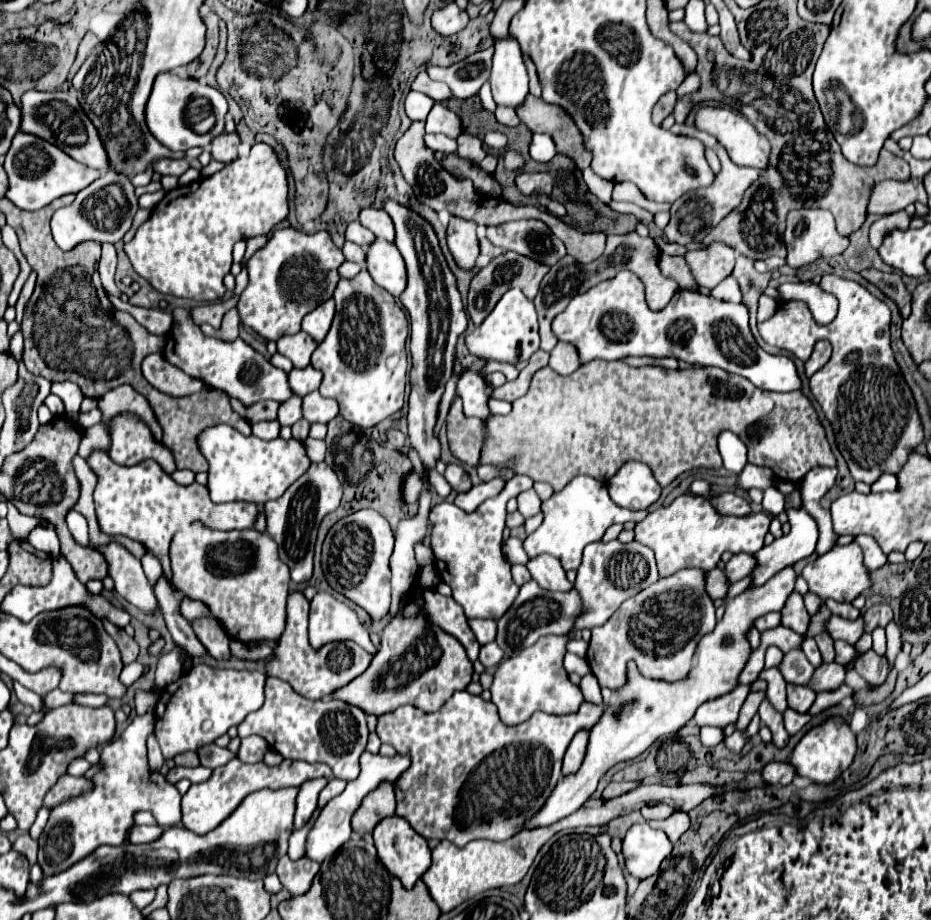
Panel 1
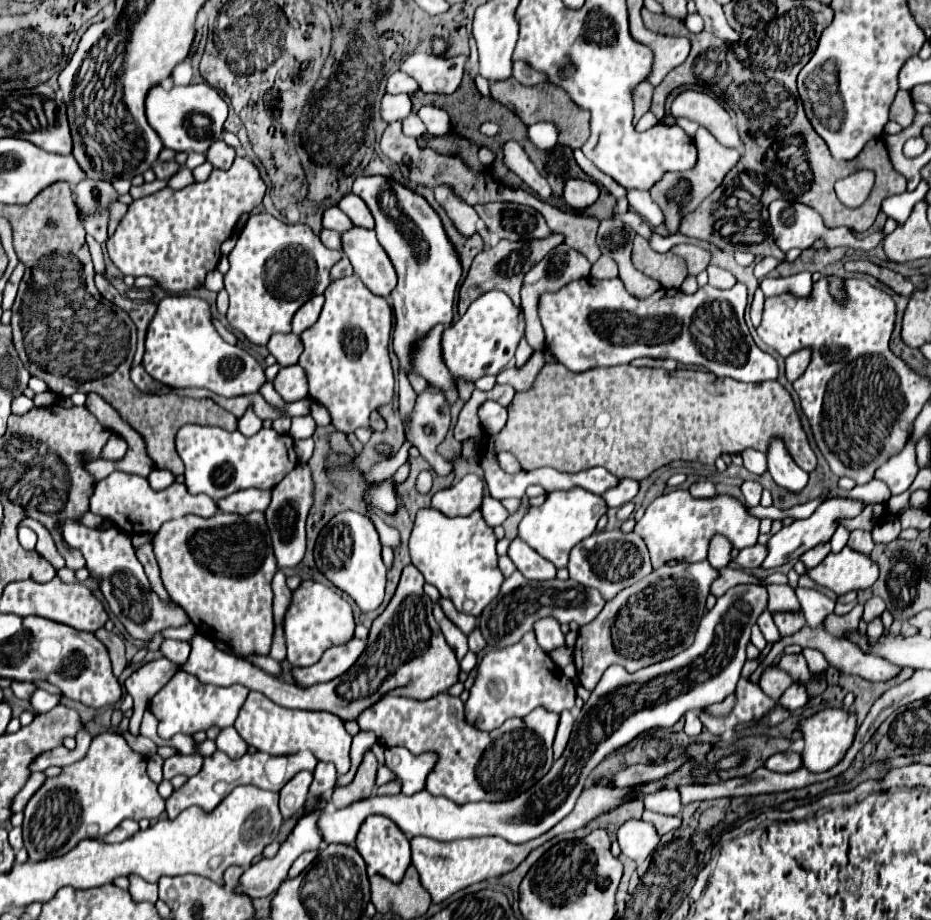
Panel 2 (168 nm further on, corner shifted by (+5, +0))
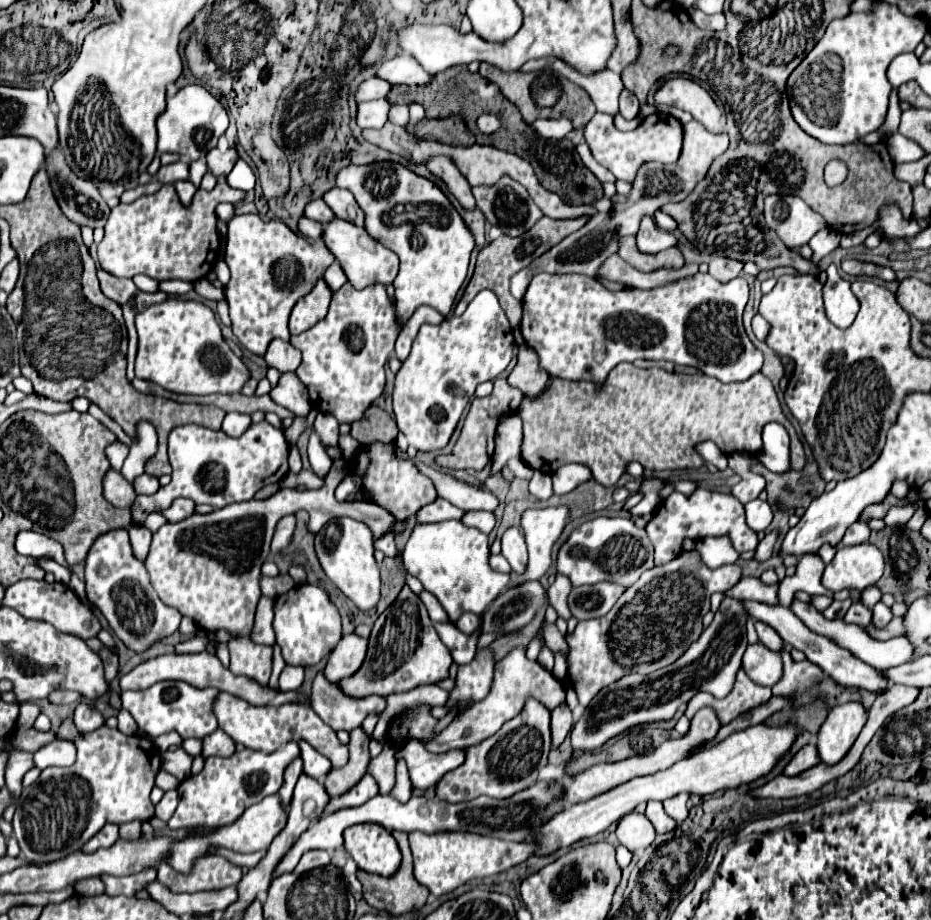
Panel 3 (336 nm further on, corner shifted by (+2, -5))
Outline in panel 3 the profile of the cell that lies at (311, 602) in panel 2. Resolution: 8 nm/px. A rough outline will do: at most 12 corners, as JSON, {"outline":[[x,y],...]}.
{"outline":[[326,590],[276,598],[286,664],[316,666],[342,640]]}

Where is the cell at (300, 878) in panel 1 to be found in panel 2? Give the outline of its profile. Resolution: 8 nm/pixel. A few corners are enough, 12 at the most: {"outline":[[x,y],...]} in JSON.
{"outline":[[319,851],[303,853],[289,869],[289,877],[297,877],[313,863]]}

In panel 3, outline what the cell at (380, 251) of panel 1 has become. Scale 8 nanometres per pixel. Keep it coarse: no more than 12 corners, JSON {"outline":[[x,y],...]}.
{"outline":[[336,218],[322,240],[354,288],[390,286],[398,256]]}

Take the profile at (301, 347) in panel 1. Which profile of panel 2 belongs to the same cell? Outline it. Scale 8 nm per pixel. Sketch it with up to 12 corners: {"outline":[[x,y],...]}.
{"outline":[[275,333],[267,349],[281,367],[295,365],[303,343],[295,333]]}

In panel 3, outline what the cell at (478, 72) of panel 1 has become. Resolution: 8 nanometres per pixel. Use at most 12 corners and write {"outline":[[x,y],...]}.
{"outline":[[410,54],[376,64],[376,76],[402,86],[426,86],[426,74]]}

